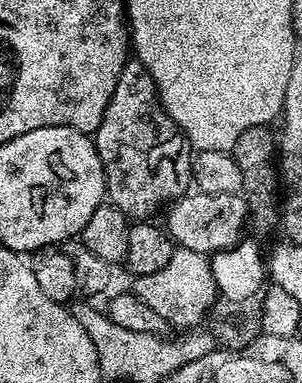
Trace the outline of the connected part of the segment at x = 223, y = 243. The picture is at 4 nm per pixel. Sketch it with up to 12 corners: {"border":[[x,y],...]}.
{"border":[[242,195],[180,196],[165,231],[178,247],[225,251],[244,235]]}

